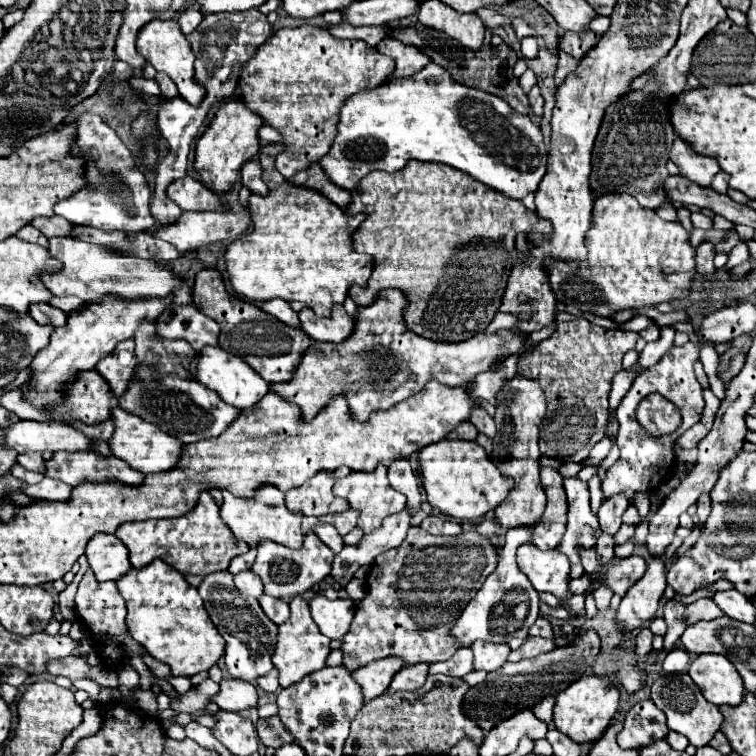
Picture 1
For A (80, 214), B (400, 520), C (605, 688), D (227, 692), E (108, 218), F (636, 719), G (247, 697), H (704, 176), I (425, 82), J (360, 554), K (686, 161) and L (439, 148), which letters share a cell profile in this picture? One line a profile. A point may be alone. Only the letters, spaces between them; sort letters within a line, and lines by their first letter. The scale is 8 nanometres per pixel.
A E
B J
C
D G
F
H K
I L

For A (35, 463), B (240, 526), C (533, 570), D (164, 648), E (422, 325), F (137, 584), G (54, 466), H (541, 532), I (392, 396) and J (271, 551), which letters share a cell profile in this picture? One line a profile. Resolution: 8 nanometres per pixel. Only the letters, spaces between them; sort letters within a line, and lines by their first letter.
A
B
C
D F
E
G
H
I
J

